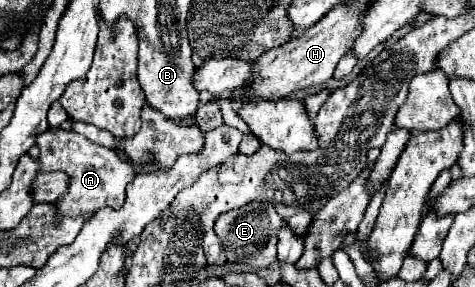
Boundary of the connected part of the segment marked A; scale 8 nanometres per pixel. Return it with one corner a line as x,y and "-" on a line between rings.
44,131
36,139
40,147
40,173
46,171
64,171
70,175
70,189
68,193
56,201
58,215
86,215
90,219
94,211
100,207
122,207
126,197
126,183
134,179
134,169
122,161
114,149
106,149
102,145
96,145
88,141
86,137
78,135
76,131

